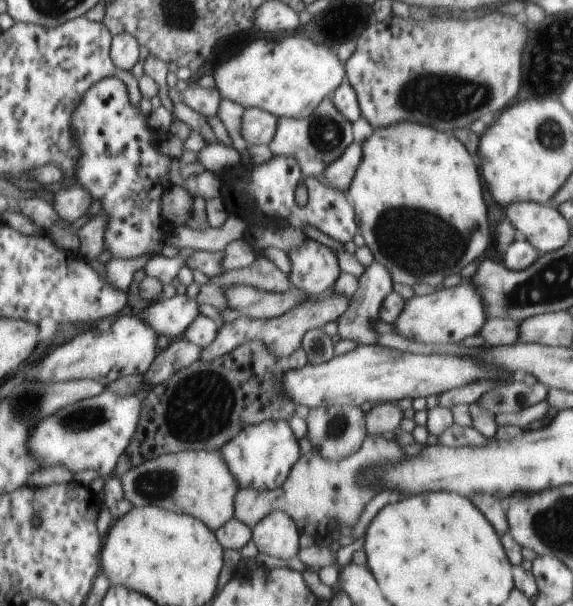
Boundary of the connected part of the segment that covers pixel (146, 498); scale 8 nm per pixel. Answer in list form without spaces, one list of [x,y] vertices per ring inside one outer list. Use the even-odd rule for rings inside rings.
[[[219,449],[211,452],[189,450],[171,456],[159,456],[117,478],[121,482],[124,499],[134,507],[159,505],[171,512],[195,517],[212,530],[222,527],[234,516],[234,496],[239,488]]]

